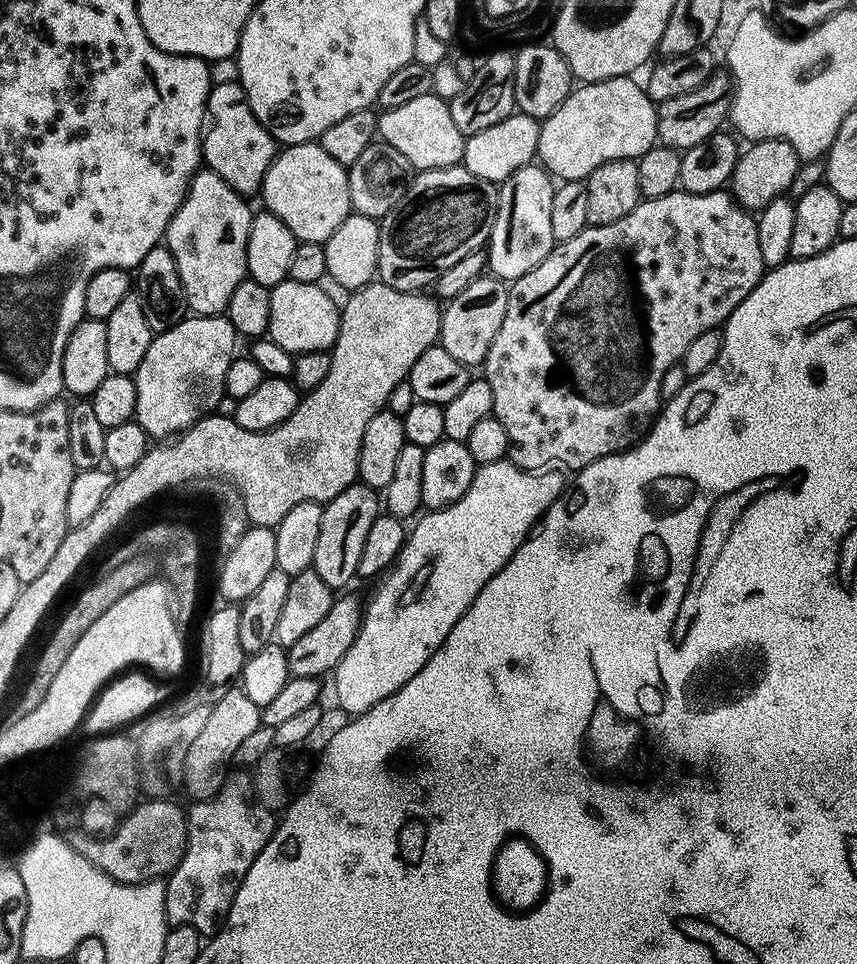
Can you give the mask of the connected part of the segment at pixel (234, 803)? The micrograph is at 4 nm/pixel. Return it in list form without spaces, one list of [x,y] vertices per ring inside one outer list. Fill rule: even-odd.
[[[236,788],[233,792],[229,790],[221,791],[219,794],[212,794],[209,800],[204,800],[201,804],[196,804],[190,808],[188,815],[188,845],[184,851],[183,862],[174,869],[171,876],[167,877],[164,884],[164,893],[166,894],[166,914],[168,915],[169,925],[172,926],[194,926],[194,930],[198,930],[201,938],[211,938],[220,931],[220,927],[224,924],[224,919],[228,916],[230,906],[234,902],[234,898],[238,894],[238,886],[242,882],[242,878],[246,874],[246,870],[250,870],[250,866],[254,866],[254,858],[258,858],[258,854],[262,854],[262,850],[266,846],[266,842],[270,842],[270,838],[276,833],[278,816],[272,813],[272,808],[268,805],[268,800],[256,788]]]

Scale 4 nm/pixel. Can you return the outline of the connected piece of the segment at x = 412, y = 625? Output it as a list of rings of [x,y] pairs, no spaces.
[[[507,458],[481,464],[474,474],[474,482],[470,482],[470,490],[466,490],[458,502],[445,508],[425,511],[411,525],[400,556],[379,581],[381,584],[373,590],[372,597],[363,605],[354,646],[346,650],[334,673],[335,703],[346,710],[349,717],[360,716],[378,706],[378,702],[390,698],[402,686],[406,686],[406,682],[410,682],[410,678],[414,678],[414,674],[418,674],[426,662],[430,662],[434,650],[446,642],[446,634],[454,630],[458,618],[462,618],[474,598],[478,598],[482,586],[486,586],[486,582],[490,582],[498,570],[502,570],[518,546],[539,525],[549,506],[565,491],[564,476],[565,473],[560,470],[527,472]]]

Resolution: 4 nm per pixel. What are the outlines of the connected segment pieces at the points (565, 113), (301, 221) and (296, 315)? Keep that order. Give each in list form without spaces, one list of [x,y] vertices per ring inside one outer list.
[[[627,75],[583,83],[541,123],[537,159],[553,177],[584,180],[608,161],[636,160],[655,147],[659,139],[657,107],[645,87],[634,79]]]
[[[318,142],[289,144],[283,150],[277,151],[270,170],[266,170],[264,175],[263,196],[263,207],[278,218],[282,218],[282,222],[286,222],[286,226],[300,242],[323,245],[324,241],[330,238],[330,234],[334,234],[334,230],[338,230],[338,226],[342,226],[344,219],[352,212],[348,170],[338,162],[334,162],[334,158],[330,158],[330,154],[326,154],[326,150],[322,150]]]
[[[291,278],[278,282],[269,294],[270,316],[267,339],[291,354],[327,352],[338,338],[340,308],[319,283],[298,282]]]

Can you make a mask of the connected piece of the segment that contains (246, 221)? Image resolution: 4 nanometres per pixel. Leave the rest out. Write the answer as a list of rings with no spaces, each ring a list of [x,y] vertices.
[[[201,170],[192,177],[188,186],[188,195],[180,204],[180,208],[172,215],[166,233],[166,247],[174,254],[178,262],[178,272],[182,278],[189,313],[197,316],[218,316],[228,311],[228,303],[248,276],[246,262],[246,242],[250,238],[250,222],[254,215],[248,209],[249,201],[232,189],[218,174]]]

